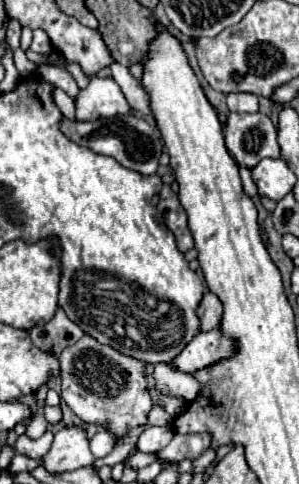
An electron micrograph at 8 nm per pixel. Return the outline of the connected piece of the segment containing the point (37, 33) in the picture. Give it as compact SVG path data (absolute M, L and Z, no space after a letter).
M35 29L33 31L33 43L31 43L29 49L35 51L35 53L51 53L53 51L53 45L51 45L51 41L49 41L49 37L47 37L45 31Z

